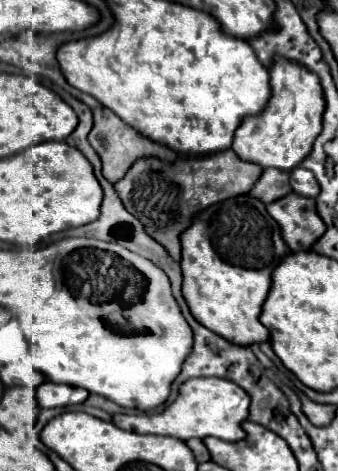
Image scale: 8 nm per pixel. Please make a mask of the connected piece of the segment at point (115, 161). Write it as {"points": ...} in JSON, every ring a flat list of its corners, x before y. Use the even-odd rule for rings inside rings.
{"points":[[96,107,92,109,92,115,94,115,94,127,88,135,88,141,90,145,96,149,96,153,100,155,102,159,102,175,110,181,110,183,116,183,118,179,122,179,128,171,128,167,140,159,140,155,156,155,158,159,164,159,164,161,172,161,176,159,178,155,166,147,166,145,160,145,160,143,154,143,150,139,146,139,140,131,136,131,134,127,126,125,118,115,114,115,110,109,106,107],[122,155,122,157,118,157]]}

